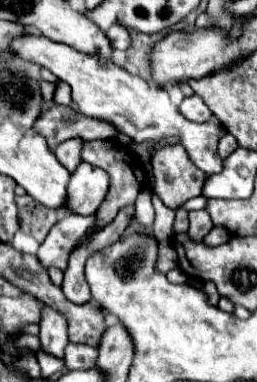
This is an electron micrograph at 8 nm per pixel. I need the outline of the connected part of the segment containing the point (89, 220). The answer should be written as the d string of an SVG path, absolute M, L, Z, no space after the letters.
M97 213L87 215L87 217L67 215L61 221L57 221L39 247L39 253L37 253L39 261L45 267L55 265L65 271L69 253L79 245L81 237L87 233L91 225L95 225L95 221L97 221Z

